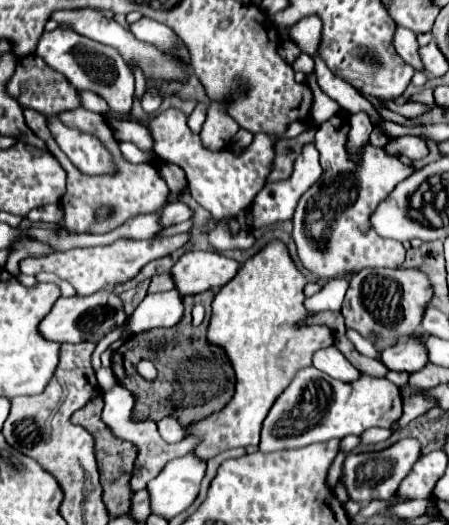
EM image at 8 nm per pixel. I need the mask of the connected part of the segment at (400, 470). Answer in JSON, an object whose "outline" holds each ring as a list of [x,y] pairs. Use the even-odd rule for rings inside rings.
{"outline":[[[401,439],[395,445],[391,445],[385,451],[377,453],[361,453],[361,455],[347,455],[343,465],[341,483],[345,485],[349,497],[357,503],[367,505],[373,499],[389,499],[391,503],[399,503],[399,499],[393,499],[401,479],[411,471],[415,461],[419,459],[419,443],[415,439]]]}

